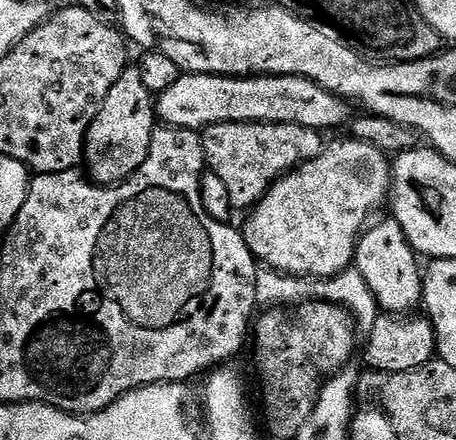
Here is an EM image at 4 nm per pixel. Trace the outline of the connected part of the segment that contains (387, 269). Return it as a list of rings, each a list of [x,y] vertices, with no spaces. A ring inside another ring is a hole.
[[[387,218],[381,223],[373,222],[357,239],[354,269],[366,281],[370,293],[374,293],[376,306],[381,312],[393,315],[412,313],[415,307],[421,306],[424,297],[422,263],[408,244],[406,233],[402,233],[396,218]]]

